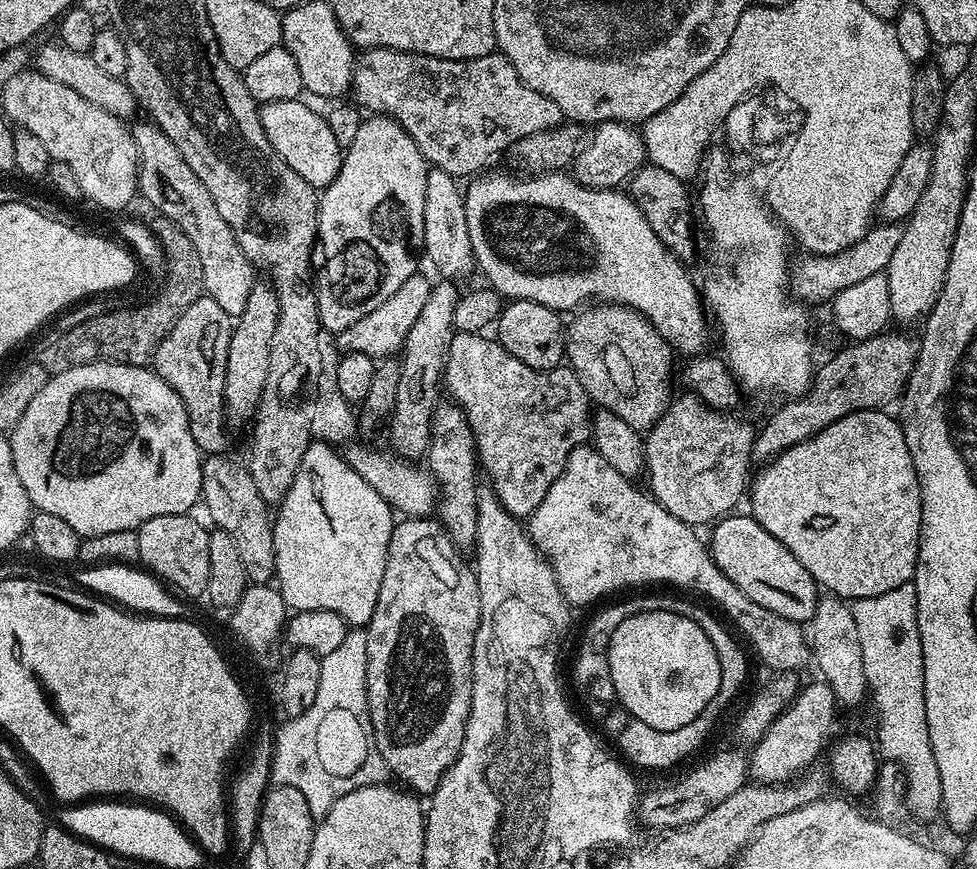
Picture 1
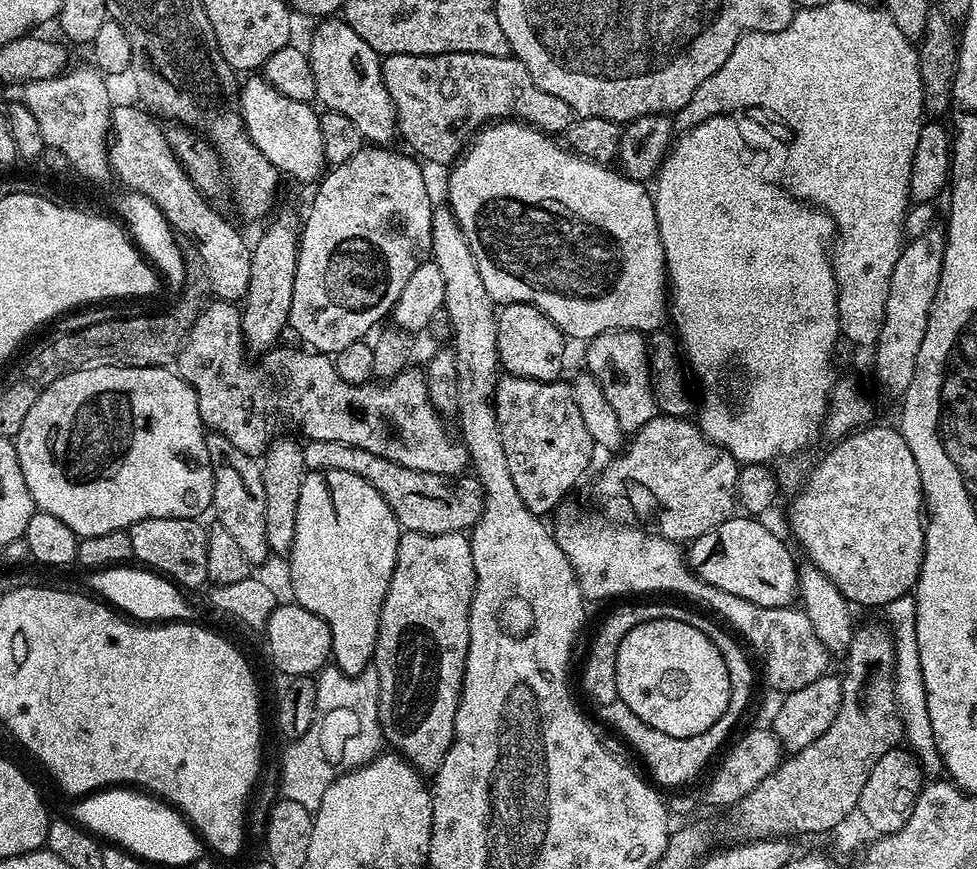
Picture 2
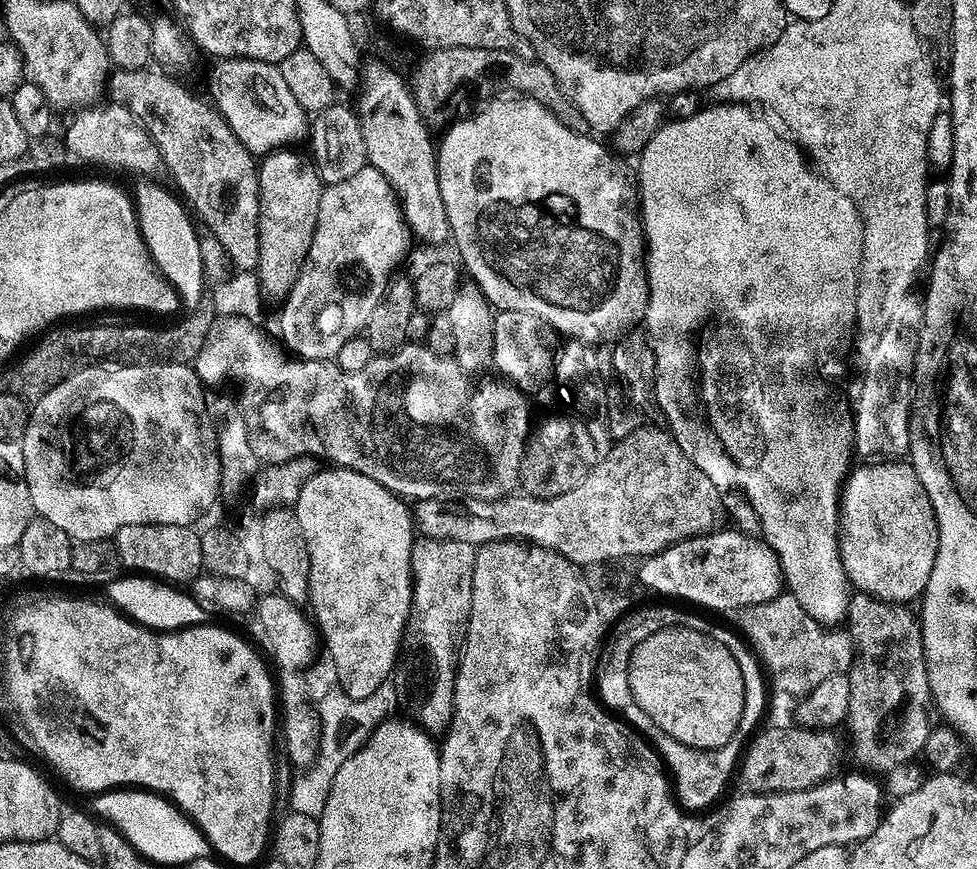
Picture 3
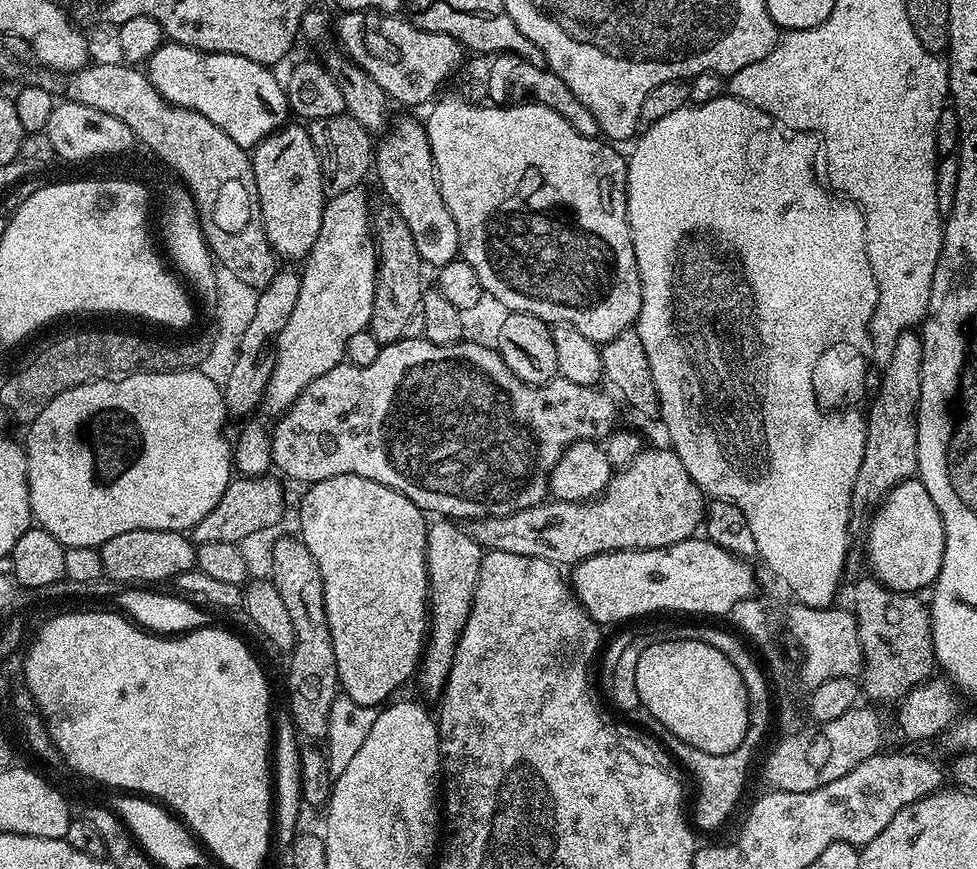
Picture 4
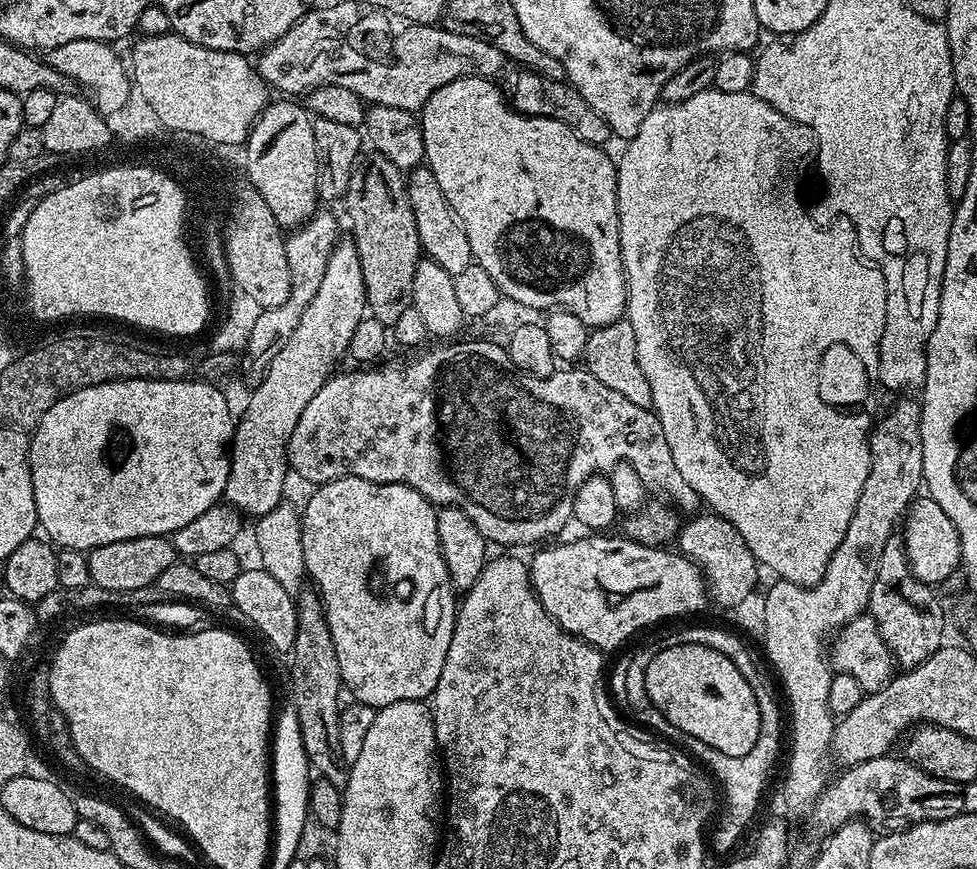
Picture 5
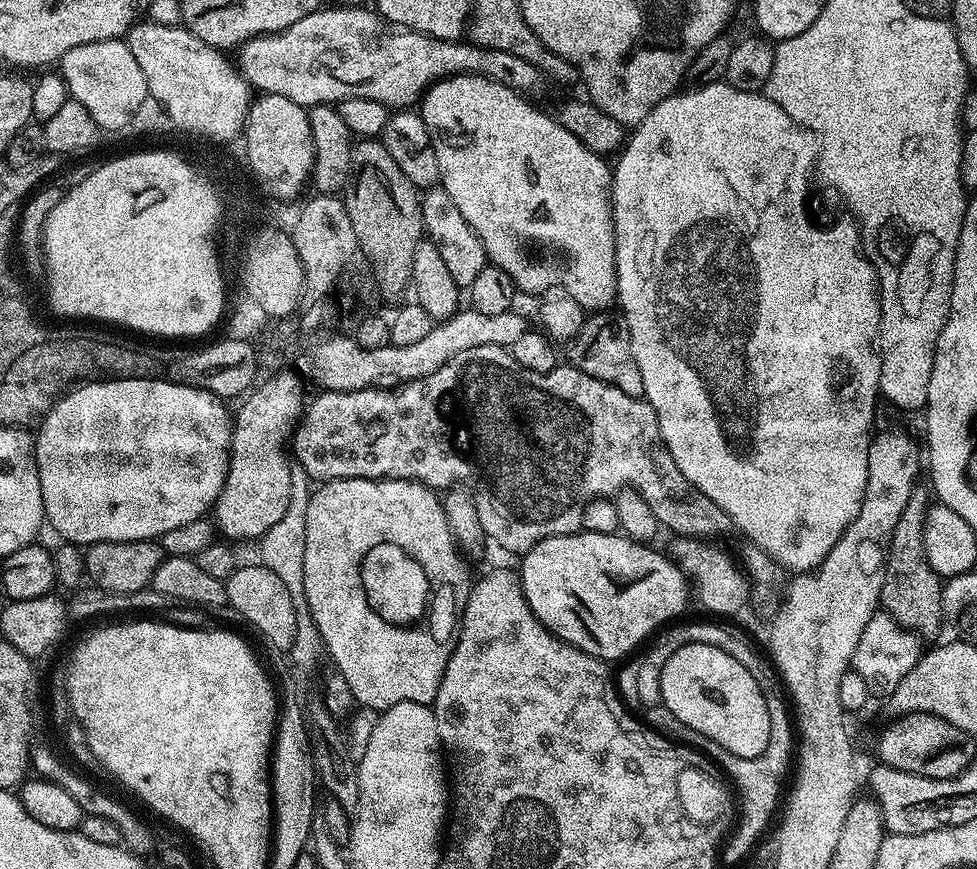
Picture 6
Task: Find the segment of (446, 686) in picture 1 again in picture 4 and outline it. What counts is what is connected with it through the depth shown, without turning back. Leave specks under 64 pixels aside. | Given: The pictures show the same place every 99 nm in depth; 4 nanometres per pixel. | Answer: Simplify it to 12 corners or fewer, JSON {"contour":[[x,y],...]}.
{"contour":[[429,523],[430,627],[414,684],[439,701],[485,549]]}

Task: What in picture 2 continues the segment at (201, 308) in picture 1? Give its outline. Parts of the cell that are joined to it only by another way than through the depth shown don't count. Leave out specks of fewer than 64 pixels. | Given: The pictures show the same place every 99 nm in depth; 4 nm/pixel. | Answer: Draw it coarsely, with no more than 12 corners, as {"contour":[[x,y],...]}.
{"contour":[[212,302],[174,364],[205,429],[247,456],[272,411],[308,440],[458,476],[468,448],[423,371],[351,385],[315,350],[251,368]]}

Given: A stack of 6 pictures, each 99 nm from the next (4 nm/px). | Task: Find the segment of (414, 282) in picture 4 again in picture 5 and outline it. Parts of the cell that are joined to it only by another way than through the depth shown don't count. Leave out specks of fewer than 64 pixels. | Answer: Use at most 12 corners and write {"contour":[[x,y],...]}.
{"contour":[[361,159],[342,207],[367,311],[412,307],[422,258],[405,173]]}

